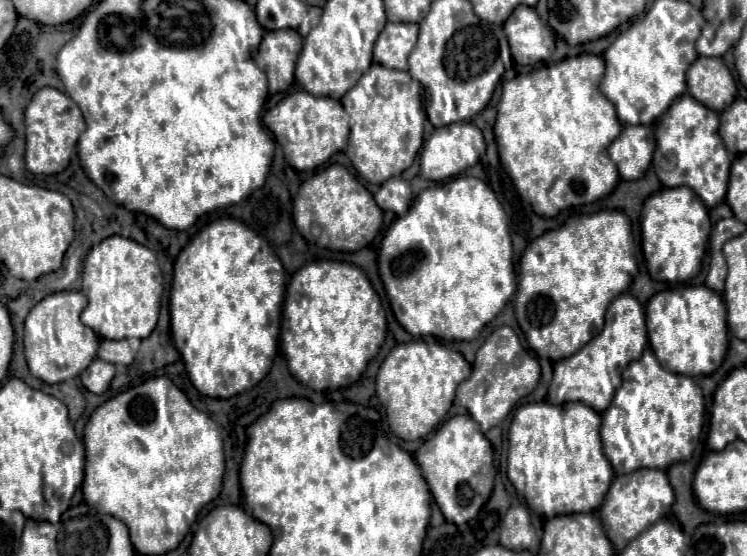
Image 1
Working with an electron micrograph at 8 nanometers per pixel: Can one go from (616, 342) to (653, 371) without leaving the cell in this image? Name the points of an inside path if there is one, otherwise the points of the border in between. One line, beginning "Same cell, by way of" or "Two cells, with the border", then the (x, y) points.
Two cells, with the border (602, 413), (612, 405), (613, 396), (621, 387), (622, 375), (628, 363), (639, 360), (646, 347), (649, 346)

